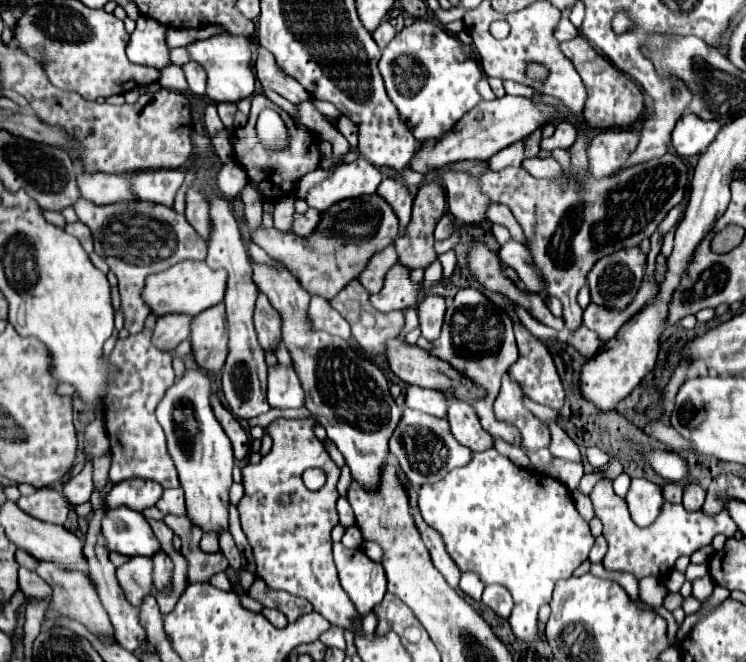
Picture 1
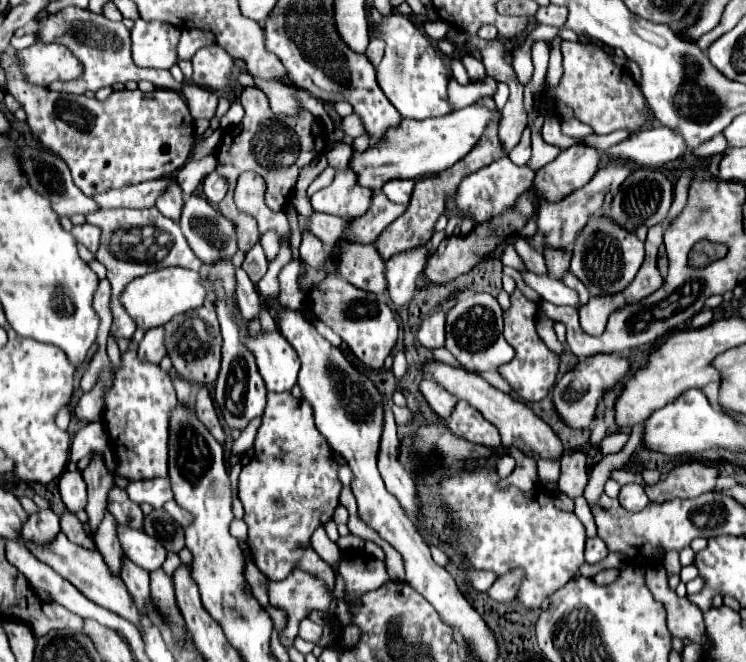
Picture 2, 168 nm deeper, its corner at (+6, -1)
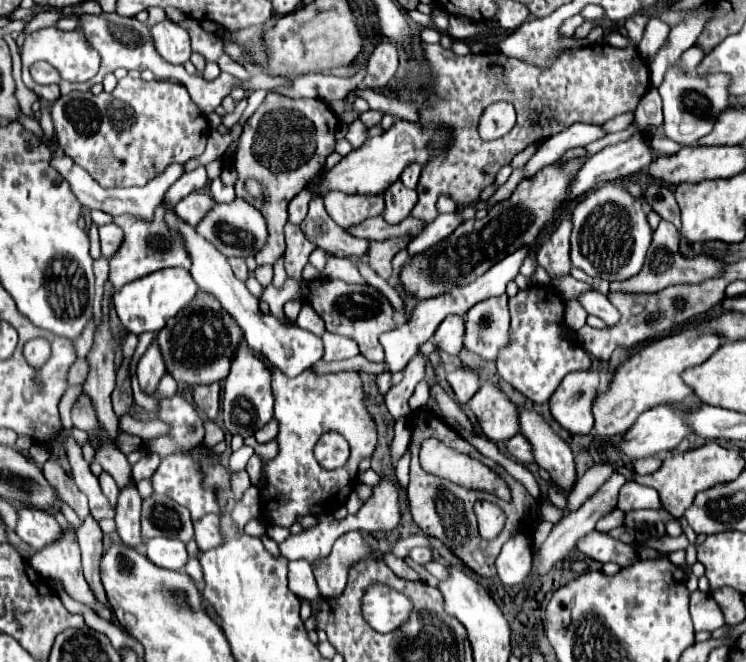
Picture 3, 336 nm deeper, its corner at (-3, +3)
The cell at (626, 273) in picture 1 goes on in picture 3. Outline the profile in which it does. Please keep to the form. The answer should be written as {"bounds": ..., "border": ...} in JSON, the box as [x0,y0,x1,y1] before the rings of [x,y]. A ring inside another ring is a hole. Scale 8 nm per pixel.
{"bounds":[570,184,652,282],"border":[[[604,184],[584,196],[572,212],[572,238],[570,238],[570,260],[572,266],[584,270],[592,278],[604,278],[608,282],[614,280],[628,280],[634,276],[634,260],[644,260],[646,252],[652,242],[652,230],[646,220],[646,214],[642,210],[642,202],[638,198],[632,198],[626,190],[620,188],[620,184]]]}

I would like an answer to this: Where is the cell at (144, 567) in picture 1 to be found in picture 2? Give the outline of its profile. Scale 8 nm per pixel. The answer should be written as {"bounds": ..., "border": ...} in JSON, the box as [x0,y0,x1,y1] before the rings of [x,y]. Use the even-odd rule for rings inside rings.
{"bounds":[93,510,123,574],"border":[[[109,510],[105,512],[105,520],[101,520],[101,528],[97,528],[97,536],[93,536],[93,540],[97,544],[97,550],[103,554],[105,562],[109,564],[111,572],[119,574],[123,554],[121,554],[121,544],[117,544],[117,520]]]}

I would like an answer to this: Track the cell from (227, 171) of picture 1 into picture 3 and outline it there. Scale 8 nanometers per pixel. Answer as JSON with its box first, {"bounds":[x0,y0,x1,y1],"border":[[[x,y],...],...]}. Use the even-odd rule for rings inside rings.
{"bounds":[210,178,236,202],"border":[[[220,178],[210,182],[210,194],[216,202],[232,202],[236,198],[234,194],[234,186],[226,186]]]}

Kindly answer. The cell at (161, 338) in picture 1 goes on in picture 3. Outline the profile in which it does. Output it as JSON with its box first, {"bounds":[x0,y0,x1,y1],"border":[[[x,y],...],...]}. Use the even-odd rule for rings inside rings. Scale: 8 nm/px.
{"bounds":[138,340,166,394],"border":[[[152,340],[152,344],[144,352],[144,356],[138,360],[138,382],[140,382],[140,388],[146,394],[154,392],[158,388],[158,382],[164,376],[164,372],[166,372],[166,364],[164,364],[162,350],[158,346],[158,340]]]}

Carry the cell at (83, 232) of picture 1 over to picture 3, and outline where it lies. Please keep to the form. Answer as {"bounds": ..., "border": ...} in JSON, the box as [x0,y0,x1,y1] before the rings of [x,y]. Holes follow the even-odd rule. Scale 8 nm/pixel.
{"bounds":[98,224,122,258],"border":[[[106,224],[106,226],[100,226],[98,232],[100,232],[102,254],[110,258],[118,250],[118,244],[122,242],[122,230],[116,224]]]}

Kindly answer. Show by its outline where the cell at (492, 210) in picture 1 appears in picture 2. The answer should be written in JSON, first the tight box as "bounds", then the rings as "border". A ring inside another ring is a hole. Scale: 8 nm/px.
{"bounds":[515,240,549,274],"border":[[[517,240],[517,242],[515,242],[515,250],[519,252],[519,256],[523,258],[525,266],[527,266],[531,272],[549,274],[549,272],[547,272],[547,264],[545,264],[545,256],[541,256],[541,252],[537,252],[535,248],[531,248],[531,246],[527,244],[527,240]]]}

